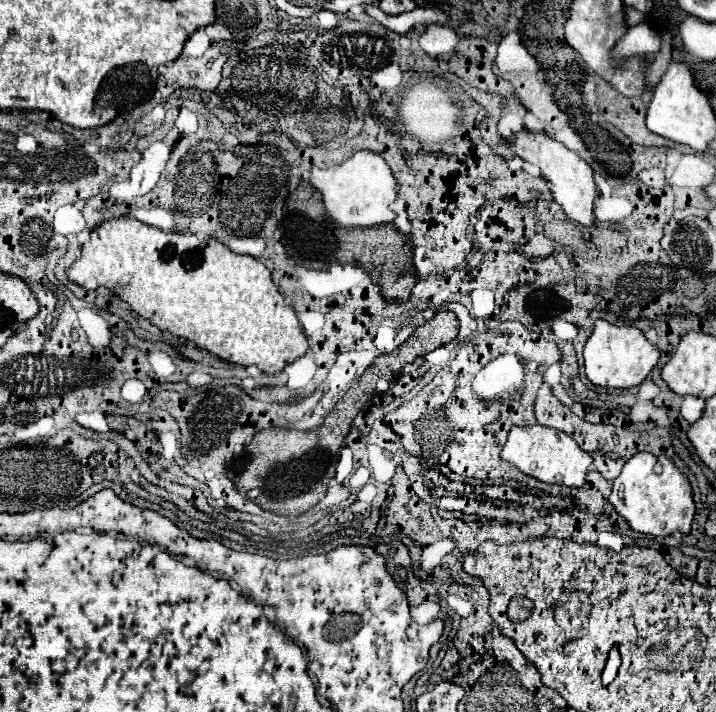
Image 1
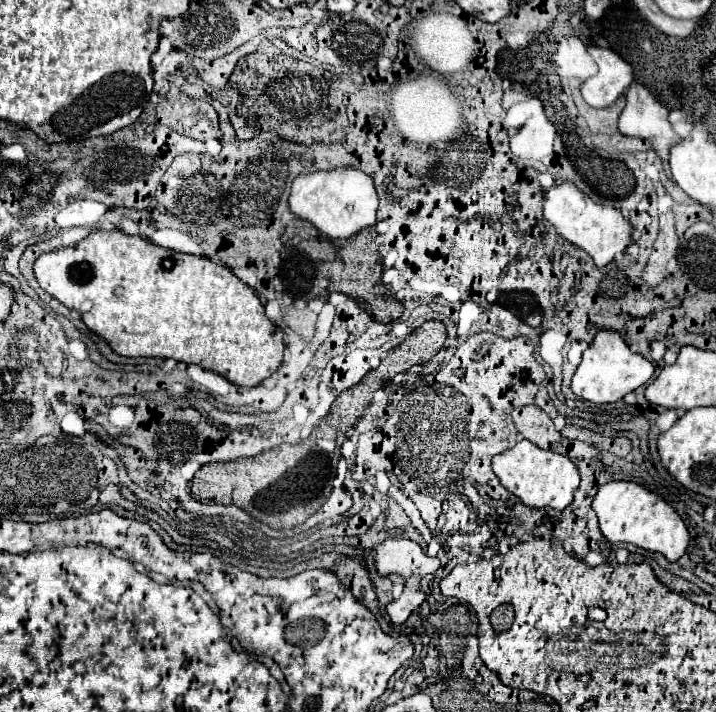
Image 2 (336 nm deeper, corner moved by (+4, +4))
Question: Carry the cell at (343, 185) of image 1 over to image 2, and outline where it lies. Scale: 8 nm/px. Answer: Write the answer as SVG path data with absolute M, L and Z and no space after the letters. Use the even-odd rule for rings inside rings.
M334 169L334 171L316 171L316 173L300 173L292 181L290 193L290 211L302 219L312 223L320 233L334 239L348 239L364 227L376 223L378 195L374 189L374 181L358 171L358 169Z

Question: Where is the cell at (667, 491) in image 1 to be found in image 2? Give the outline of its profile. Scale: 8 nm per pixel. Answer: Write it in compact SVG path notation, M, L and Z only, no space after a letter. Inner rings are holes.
M610 481L602 485L592 501L592 509L598 515L600 531L608 543L632 543L652 553L664 555L670 563L678 561L688 547L688 529L680 515L656 493L644 489L632 481Z

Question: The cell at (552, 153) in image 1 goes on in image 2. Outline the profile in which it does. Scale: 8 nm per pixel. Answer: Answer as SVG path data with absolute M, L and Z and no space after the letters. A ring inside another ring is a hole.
M558 183L550 191L546 191L544 217L554 225L556 233L562 239L586 251L594 259L596 267L606 267L616 253L624 253L624 249L632 243L632 225L622 217L622 213L612 207L596 205L572 183Z

